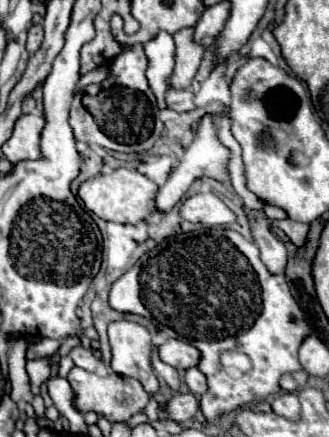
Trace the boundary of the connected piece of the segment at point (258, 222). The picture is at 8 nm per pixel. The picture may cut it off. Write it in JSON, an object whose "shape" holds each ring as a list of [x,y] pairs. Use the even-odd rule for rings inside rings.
{"shape":[[[255,218],[249,224],[251,224],[253,240],[261,250],[261,260],[265,262],[269,272],[273,272],[273,274],[283,272],[285,264],[287,264],[287,250],[285,250],[285,244],[269,230],[271,220]]]}

